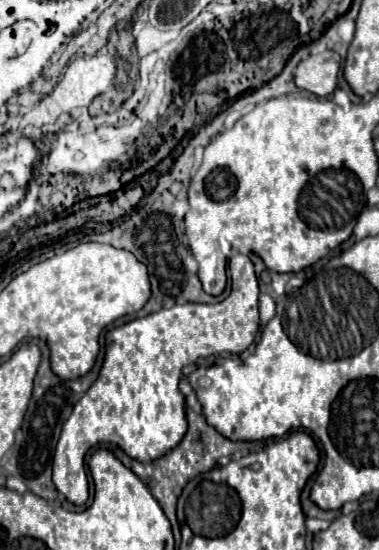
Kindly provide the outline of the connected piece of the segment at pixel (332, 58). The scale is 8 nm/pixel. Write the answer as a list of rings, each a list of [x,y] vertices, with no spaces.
[[[324,50],[320,54],[310,54],[296,68],[296,86],[308,90],[316,96],[330,96],[338,84],[340,54],[334,50]]]

